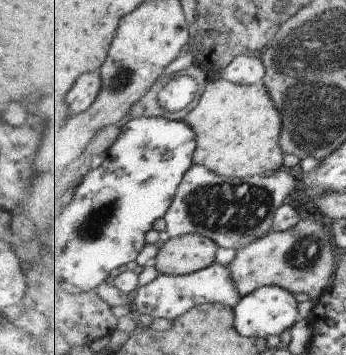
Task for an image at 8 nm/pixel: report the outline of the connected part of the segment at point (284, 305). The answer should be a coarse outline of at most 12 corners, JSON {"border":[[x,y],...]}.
{"border":[[264,286],[233,308],[244,337],[282,334],[298,321],[298,300]]}

